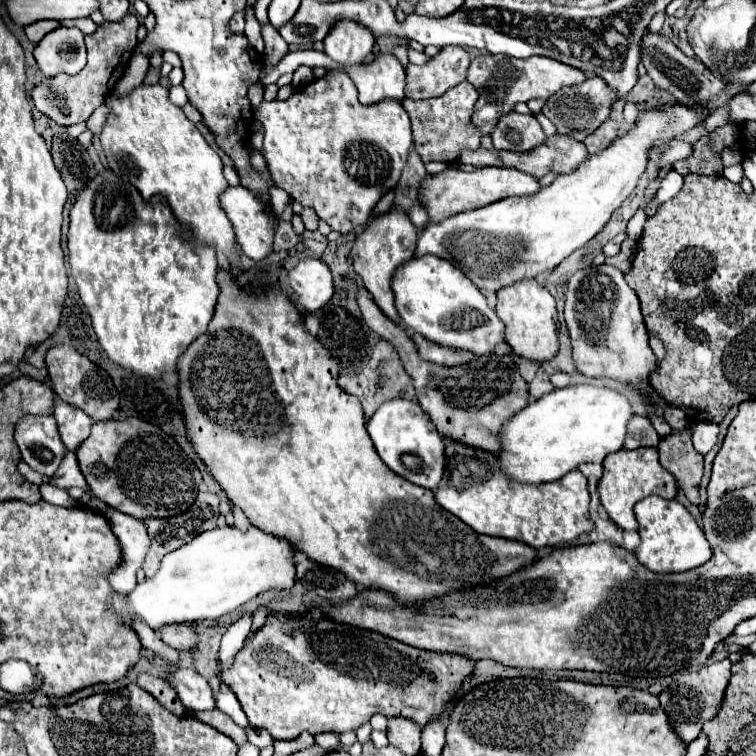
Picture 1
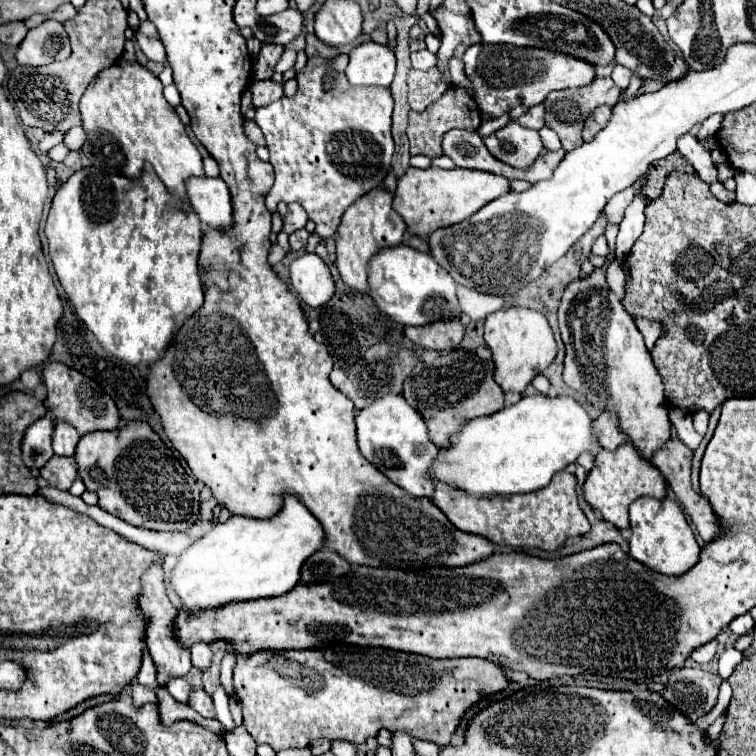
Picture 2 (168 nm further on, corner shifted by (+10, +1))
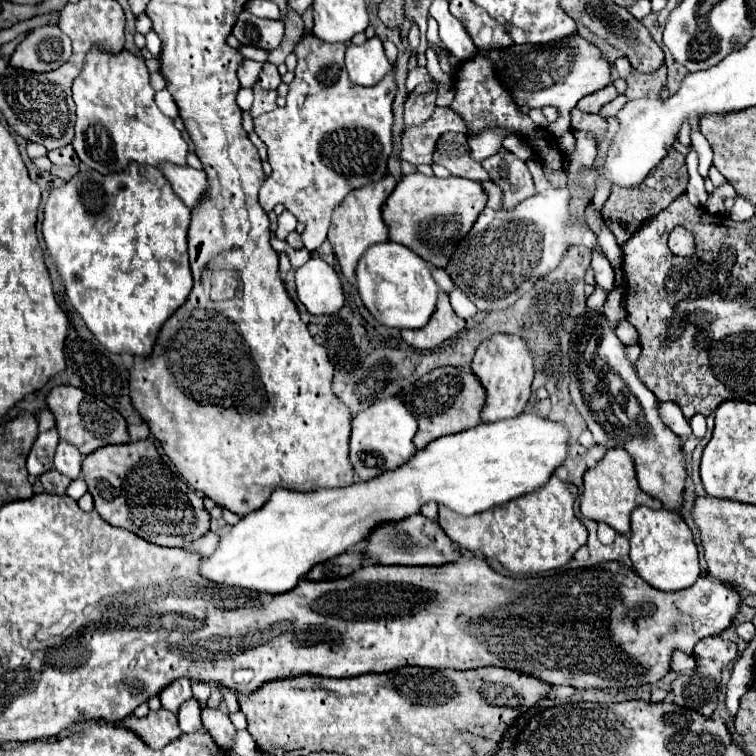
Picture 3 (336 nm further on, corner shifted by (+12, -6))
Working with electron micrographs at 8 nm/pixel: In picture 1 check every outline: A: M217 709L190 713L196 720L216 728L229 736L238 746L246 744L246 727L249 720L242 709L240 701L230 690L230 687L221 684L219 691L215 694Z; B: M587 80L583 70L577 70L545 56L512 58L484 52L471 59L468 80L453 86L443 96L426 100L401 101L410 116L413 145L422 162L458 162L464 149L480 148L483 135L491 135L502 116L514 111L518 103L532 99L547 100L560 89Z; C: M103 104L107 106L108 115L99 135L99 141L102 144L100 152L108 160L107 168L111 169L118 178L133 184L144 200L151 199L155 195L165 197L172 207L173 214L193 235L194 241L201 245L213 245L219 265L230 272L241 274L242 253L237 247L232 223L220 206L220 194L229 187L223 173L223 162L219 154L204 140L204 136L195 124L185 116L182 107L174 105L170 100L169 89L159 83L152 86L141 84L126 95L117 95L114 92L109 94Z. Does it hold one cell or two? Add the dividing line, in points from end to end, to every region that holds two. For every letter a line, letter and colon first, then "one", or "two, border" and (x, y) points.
A: two, border (217, 709), (219, 708), (226, 713), (244, 729)
B: two, border (469, 80), (477, 95), (472, 109), (471, 122), (482, 135)
C: one

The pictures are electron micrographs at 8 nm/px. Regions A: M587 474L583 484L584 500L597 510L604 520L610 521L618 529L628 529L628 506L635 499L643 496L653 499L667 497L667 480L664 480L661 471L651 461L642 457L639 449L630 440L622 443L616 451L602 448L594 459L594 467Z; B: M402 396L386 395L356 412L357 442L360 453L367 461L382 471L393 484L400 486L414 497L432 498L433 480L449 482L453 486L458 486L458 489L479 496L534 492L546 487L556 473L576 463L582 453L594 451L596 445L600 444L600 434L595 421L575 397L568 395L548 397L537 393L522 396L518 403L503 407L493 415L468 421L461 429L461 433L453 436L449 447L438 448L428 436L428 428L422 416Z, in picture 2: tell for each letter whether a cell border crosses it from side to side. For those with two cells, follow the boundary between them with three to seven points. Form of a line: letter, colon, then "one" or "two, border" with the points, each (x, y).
A: one
B: two, border (440, 448), (428, 471), (433, 479)

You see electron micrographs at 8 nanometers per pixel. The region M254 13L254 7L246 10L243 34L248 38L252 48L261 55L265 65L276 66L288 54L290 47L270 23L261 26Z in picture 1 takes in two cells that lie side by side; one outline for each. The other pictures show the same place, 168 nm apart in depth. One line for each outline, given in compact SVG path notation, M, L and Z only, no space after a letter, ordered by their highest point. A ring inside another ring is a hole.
M254 7L248 8L248 10L246 10L246 24L244 28L245 31L243 34L246 36L246 38L248 38L248 42L250 42L252 48L254 48L256 52L261 55L263 54L263 51L266 46L261 35L262 27L258 23L254 13Z
M270 23L261 27L261 35L266 46L263 54L261 54L263 63L269 66L276 66L276 64L279 64L282 58L288 54L290 47L288 43L284 41L284 38L280 36L280 33L277 32L277 29Z

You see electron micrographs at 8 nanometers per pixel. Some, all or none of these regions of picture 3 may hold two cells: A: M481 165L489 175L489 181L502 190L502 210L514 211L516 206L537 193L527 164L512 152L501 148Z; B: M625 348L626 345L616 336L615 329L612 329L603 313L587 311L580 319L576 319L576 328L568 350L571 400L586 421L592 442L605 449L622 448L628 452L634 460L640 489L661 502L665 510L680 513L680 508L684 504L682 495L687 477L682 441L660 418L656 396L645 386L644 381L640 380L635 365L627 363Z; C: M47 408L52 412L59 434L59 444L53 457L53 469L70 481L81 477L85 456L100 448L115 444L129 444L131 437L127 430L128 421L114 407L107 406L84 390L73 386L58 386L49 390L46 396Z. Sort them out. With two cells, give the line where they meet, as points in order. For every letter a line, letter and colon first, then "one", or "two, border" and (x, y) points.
A: one
B: one
C: two, border (59, 439), (65, 439), (71, 443), (83, 457)

